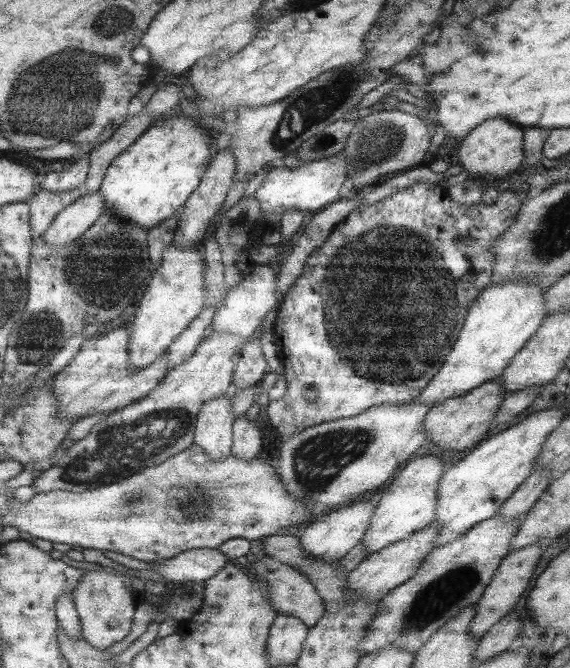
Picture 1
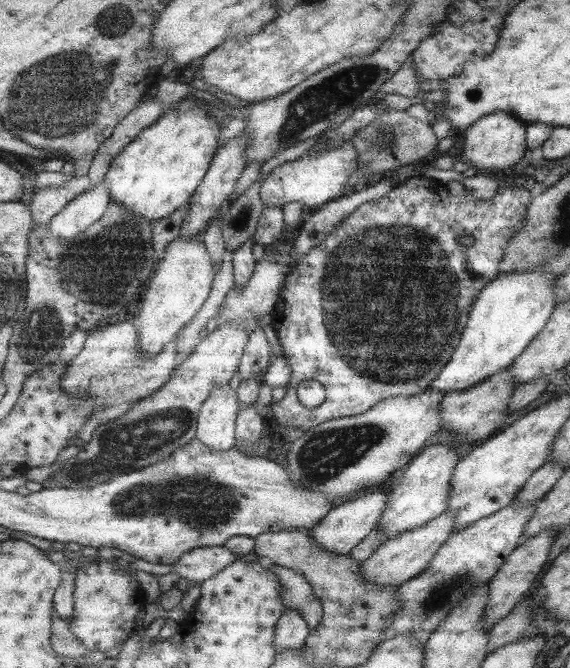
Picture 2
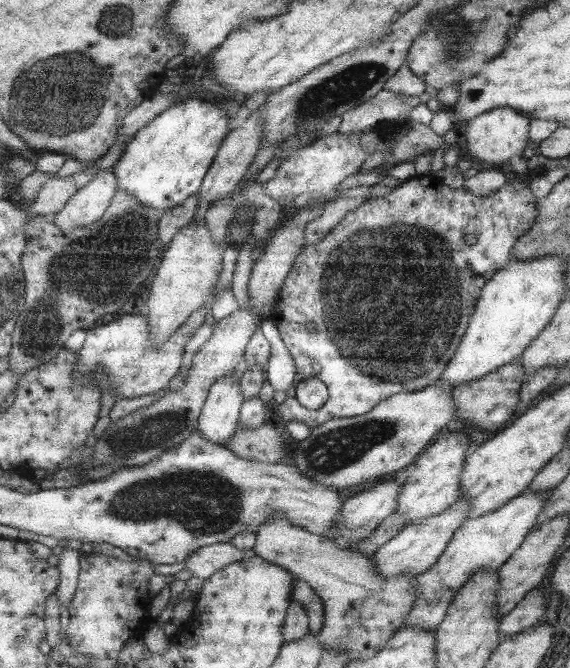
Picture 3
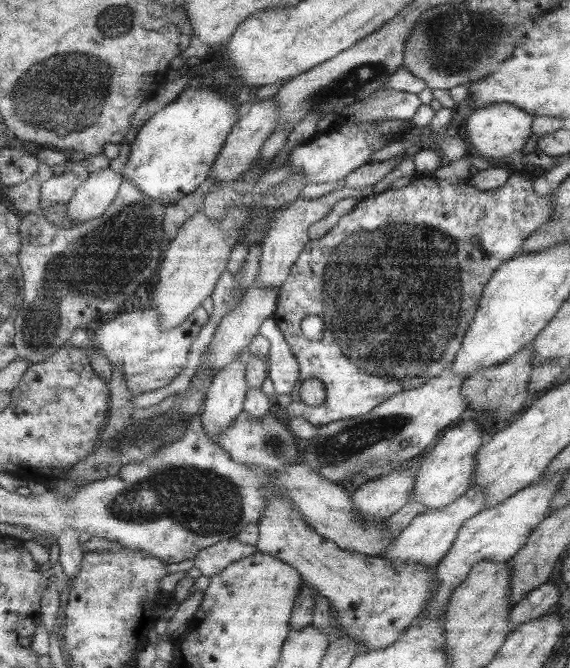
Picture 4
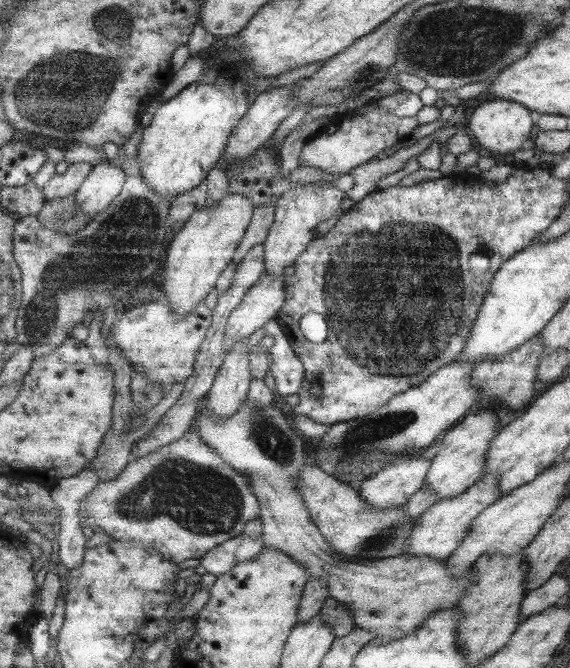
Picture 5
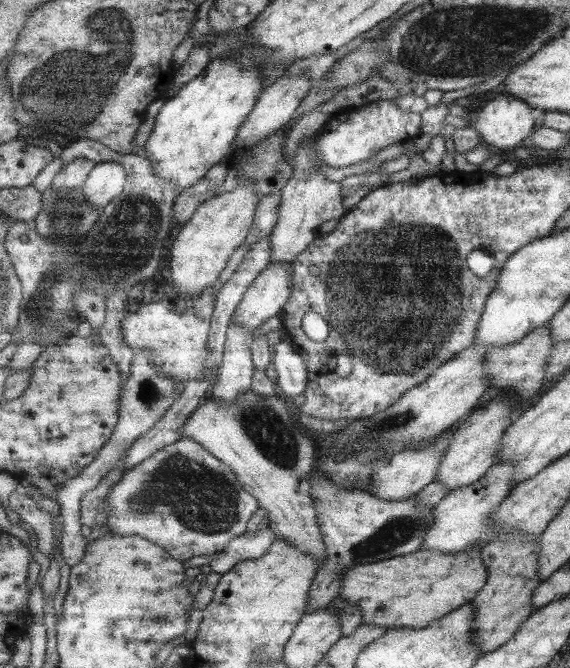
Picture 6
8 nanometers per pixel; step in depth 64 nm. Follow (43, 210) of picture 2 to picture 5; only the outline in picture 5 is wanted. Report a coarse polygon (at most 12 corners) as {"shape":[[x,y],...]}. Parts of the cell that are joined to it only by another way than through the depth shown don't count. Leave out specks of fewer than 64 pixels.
{"shape":[[70,163],[44,185],[46,202],[77,193],[94,167]]}

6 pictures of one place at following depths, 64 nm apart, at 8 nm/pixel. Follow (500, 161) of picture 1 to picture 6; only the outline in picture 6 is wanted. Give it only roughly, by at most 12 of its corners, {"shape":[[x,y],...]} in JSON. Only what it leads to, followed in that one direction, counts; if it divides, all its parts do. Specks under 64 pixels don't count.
{"shape":[[499,95],[470,116],[484,145],[526,143],[536,112]]}

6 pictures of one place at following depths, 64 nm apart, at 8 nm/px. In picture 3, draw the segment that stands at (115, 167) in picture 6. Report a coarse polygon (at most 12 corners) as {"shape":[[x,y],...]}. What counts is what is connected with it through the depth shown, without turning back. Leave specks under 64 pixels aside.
{"shape":[[99,171],[51,220],[66,233],[104,218],[119,188]]}

